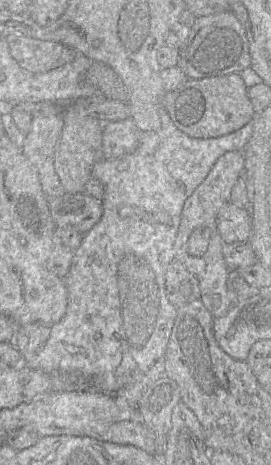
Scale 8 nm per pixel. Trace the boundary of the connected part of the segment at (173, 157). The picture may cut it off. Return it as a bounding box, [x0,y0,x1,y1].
[23,106,255,394]

